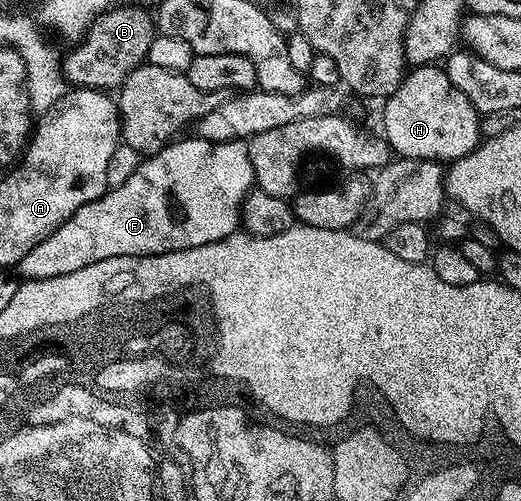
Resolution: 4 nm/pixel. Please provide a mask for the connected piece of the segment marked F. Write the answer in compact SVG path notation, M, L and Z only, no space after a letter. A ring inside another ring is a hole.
M200 138L176 139L155 155L140 159L125 186L117 186L98 196L93 202L81 206L49 238L45 238L17 265L23 280L57 278L61 274L73 274L73 270L90 268L93 262L118 256L156 256L166 252L189 250L193 246L205 246L209 242L234 236L241 228L241 209L247 196L253 191L255 175L247 144L243 140L215 143Z

